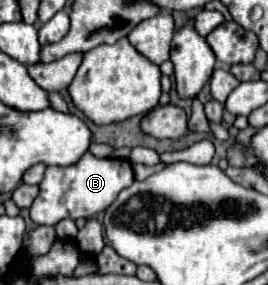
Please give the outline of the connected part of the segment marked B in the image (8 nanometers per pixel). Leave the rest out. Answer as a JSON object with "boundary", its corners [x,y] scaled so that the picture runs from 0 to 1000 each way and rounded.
{"boundary":[[[340,530],[250,586],[175,586],[168,628],[146,649],[146,684],[116,719],[116,768],[138,789],[213,789],[228,768],[340,768],[362,747],[392,740],[437,684],[504,635],[496,586],[481,558],[399,551],[369,558]]]}

